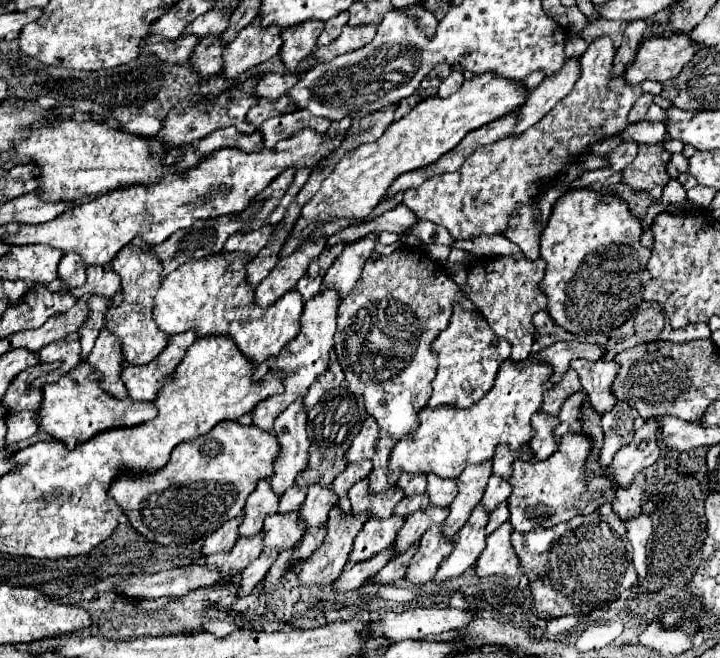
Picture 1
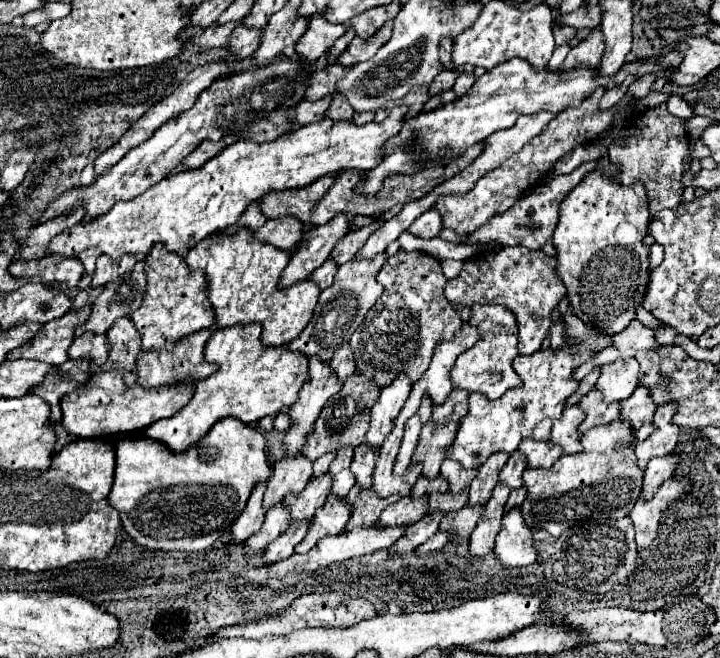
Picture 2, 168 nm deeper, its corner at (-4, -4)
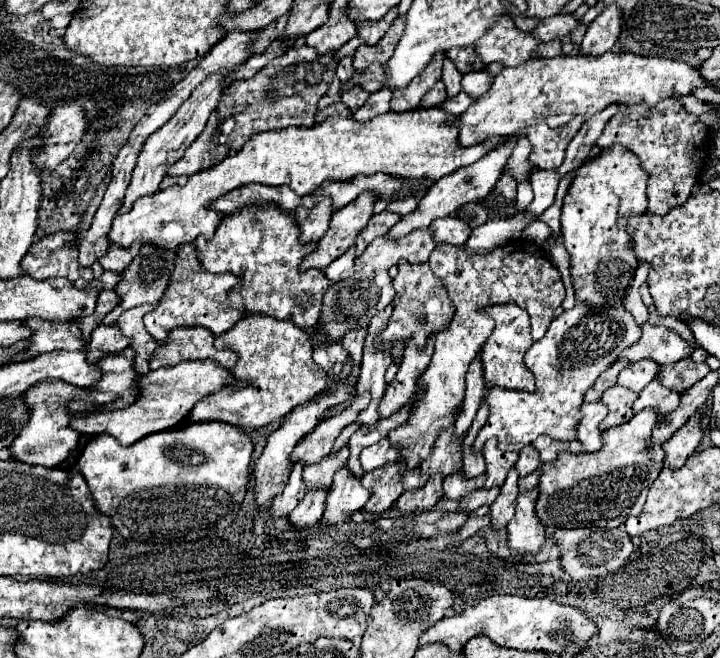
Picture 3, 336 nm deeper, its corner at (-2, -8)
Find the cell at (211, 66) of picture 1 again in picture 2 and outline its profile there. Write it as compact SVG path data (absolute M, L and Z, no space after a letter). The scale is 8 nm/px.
M237 26L229 38L229 52L237 60L245 60L245 58L253 56L253 52L257 50L257 46L261 42L261 34L263 34L263 28L241 28L241 26Z

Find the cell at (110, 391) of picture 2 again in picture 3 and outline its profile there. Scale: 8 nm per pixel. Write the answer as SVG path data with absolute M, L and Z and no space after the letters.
M199 360L199 362L179 362L177 366L167 366L159 370L151 370L137 378L137 400L121 410L113 412L91 412L81 418L73 418L71 426L83 436L97 436L97 434L111 434L123 446L131 446L133 442L141 440L143 436L169 430L183 422L189 410L199 402L203 396L217 392L225 384L233 384L233 376L229 370L221 368L213 360Z

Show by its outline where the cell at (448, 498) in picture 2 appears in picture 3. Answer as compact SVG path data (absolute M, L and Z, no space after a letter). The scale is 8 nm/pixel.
M461 472L447 476L443 480L443 498L447 500L463 500L469 492L481 488L485 484L485 474L479 478L465 478Z

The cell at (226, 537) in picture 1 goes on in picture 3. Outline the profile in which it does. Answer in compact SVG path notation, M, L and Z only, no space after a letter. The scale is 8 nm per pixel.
M345 382L335 384L335 388L331 390L331 396L319 398L317 402L307 402L307 404L303 404L303 406L297 406L297 408L289 414L289 418L283 422L283 426L281 426L279 430L275 430L275 432L269 436L267 446L265 446L261 458L255 462L255 470L253 470L253 482L255 482L255 486L253 486L253 498L255 498L255 508L257 508L257 510L269 506L269 502L285 488L287 476L289 476L289 454L293 452L295 444L297 444L307 432L311 432L311 430L319 424L319 420L325 416L325 410L329 410L331 406L337 406L337 404L341 404L341 402L345 402L345 400L347 400L347 386L345 386Z

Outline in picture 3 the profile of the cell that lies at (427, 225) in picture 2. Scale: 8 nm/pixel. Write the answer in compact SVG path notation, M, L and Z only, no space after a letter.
M447 216L447 218L433 220L429 228L431 228L437 244L461 246L461 244L465 244L465 240L471 234L471 228L467 226L467 222L455 218L455 216Z

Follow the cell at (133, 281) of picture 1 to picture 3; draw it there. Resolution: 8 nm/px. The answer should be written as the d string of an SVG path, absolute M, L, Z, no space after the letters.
M181 244L177 248L177 256L175 256L175 268L169 276L169 284L167 284L167 292L163 294L163 298L159 300L159 304L155 306L155 310L147 312L143 322L147 332L159 342L163 344L163 340L167 340L167 332L179 326L201 326L211 330L215 336L227 332L241 316L243 310L241 308L227 308L225 306L225 298L229 294L229 290L237 284L237 276L233 274L213 274L213 272L205 272L195 256L195 246L193 244Z

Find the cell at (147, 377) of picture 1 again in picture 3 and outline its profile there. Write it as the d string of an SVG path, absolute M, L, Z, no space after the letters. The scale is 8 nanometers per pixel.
M199 326L195 328L175 328L169 332L169 340L165 340L151 356L149 366L175 366L181 360L215 360L223 368L231 368L237 362L237 354L231 350L215 350L213 348L215 336L209 330Z

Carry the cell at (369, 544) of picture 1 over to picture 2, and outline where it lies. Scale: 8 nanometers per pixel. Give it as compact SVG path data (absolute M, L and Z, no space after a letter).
M429 494L419 496L419 498L411 498L405 496L399 502L387 506L381 514L379 524L413 524L419 522L429 510Z

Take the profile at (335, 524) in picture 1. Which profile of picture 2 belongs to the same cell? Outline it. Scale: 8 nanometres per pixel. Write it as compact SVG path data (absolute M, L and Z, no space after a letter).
M353 486L347 496L347 502L353 504L353 514L351 514L351 520L345 526L345 530L355 528L355 526L361 526L361 528L373 526L379 520L383 508L397 500L401 500L399 494L393 494L389 498L379 498L371 488L361 490L359 486Z

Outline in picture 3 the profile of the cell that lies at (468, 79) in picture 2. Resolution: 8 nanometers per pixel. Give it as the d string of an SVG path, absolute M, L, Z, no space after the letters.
M469 72L461 80L461 88L471 98L479 98L479 96L483 96L491 88L491 82L493 82L493 76L485 74L485 72Z

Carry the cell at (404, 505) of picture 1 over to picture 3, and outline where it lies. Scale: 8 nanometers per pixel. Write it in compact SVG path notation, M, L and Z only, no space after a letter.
M453 426L445 428L431 452L431 456L427 460L423 460L423 464L419 466L421 476L431 478L435 474L443 474L443 476L451 476L455 472L461 470L461 438L453 436Z

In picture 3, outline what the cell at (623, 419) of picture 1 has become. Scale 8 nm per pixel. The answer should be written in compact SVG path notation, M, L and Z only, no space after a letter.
M653 380L651 384L647 384L641 390L641 394L635 400L633 408L635 408L635 412L639 412L643 408L653 408L661 416L667 416L669 412L673 412L679 406L679 396L681 394L677 394L677 392L661 386L657 380Z

